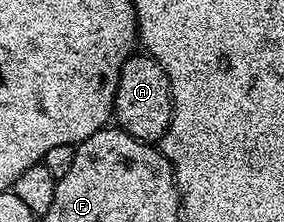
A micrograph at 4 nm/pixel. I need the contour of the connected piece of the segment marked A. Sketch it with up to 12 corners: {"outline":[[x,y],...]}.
{"outline":[[130,55],[113,103],[116,127],[157,142],[173,117],[159,62]]}

